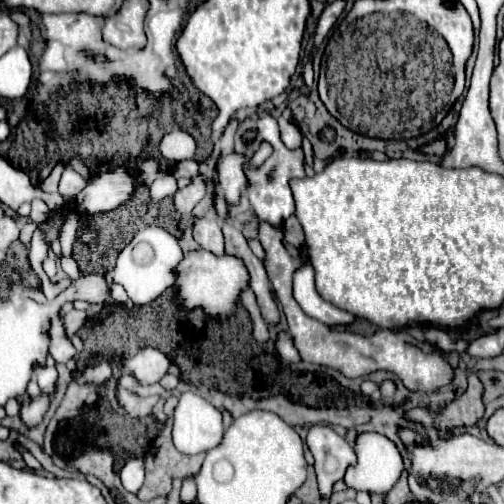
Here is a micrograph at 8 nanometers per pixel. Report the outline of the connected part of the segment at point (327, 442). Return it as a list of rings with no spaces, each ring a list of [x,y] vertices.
[[[325,424],[309,428],[307,446],[315,458],[319,494],[321,498],[327,498],[331,494],[331,486],[337,480],[343,480],[347,466],[355,464],[355,452],[343,436]]]

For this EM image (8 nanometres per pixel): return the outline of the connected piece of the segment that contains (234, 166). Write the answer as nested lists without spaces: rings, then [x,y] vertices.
[[[233,152],[225,158],[225,162],[217,170],[217,182],[223,190],[225,202],[229,202],[229,204],[237,204],[239,196],[241,196],[241,190],[247,188],[243,162],[245,162],[245,158],[241,154]]]

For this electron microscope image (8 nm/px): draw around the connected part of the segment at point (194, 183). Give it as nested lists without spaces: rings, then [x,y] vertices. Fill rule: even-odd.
[[[201,176],[193,178],[189,186],[175,192],[175,208],[177,208],[177,212],[179,214],[191,214],[195,204],[199,200],[203,200],[205,194],[207,194],[207,190],[205,190],[205,184],[203,184]]]

